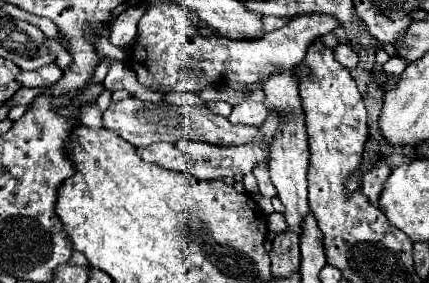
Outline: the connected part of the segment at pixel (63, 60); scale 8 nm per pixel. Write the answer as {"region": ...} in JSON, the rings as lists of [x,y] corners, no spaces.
{"region":[[[49,40],[47,44],[51,44],[51,50],[53,50],[53,54],[57,56],[57,66],[59,66],[61,70],[67,70],[67,68],[71,66],[71,62],[73,62],[71,54],[69,54],[67,50],[63,50],[55,40]]]}

